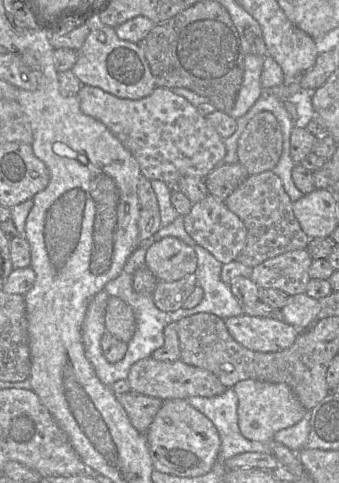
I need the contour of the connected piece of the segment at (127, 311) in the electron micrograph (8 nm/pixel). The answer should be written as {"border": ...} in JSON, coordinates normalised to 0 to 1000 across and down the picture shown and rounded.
{"border":[[[319,615],[310,638],[310,679],[345,702],[381,710],[389,702],[401,665],[389,638],[348,615]]]}

